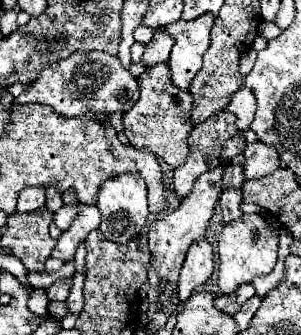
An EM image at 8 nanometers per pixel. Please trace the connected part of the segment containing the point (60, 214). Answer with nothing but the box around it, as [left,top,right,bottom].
[53,205,77,231]

